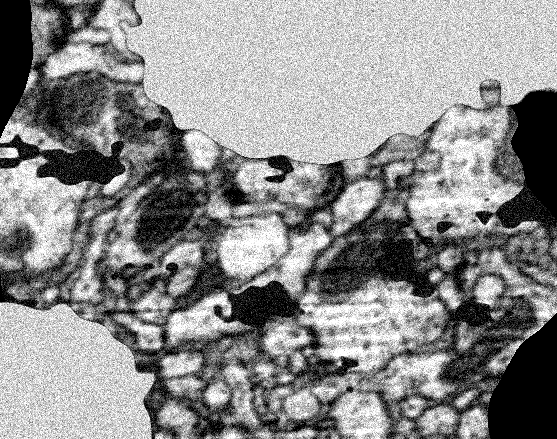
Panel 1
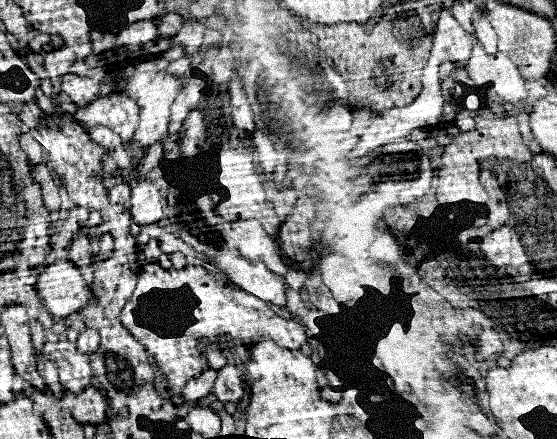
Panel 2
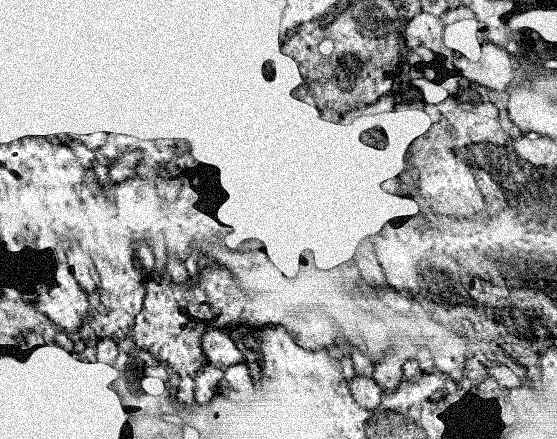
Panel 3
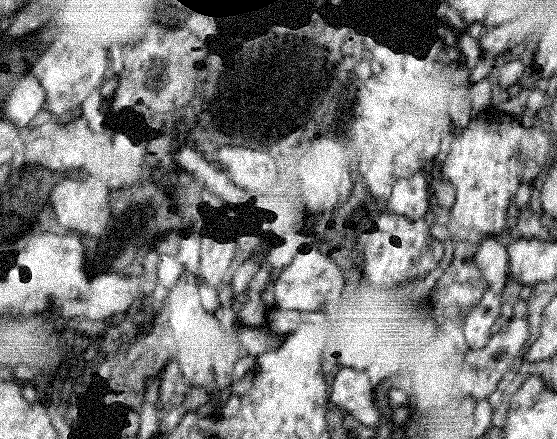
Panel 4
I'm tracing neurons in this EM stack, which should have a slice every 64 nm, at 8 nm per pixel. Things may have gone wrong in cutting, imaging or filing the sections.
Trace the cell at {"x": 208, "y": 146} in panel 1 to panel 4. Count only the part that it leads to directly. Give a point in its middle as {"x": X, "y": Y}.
{"x": 255, "y": 170}

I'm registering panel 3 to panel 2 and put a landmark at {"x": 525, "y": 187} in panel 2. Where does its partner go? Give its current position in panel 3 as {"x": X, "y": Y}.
{"x": 509, "y": 164}

